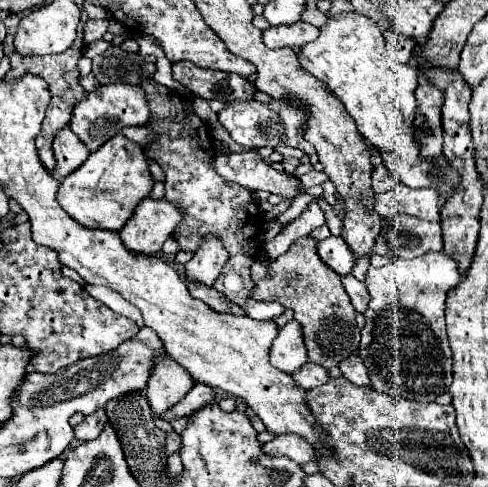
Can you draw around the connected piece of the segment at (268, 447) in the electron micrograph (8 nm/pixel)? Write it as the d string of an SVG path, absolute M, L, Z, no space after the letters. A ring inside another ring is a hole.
M299 434L277 436L271 442L263 444L263 450L269 456L289 456L297 464L305 464L305 462L315 460L315 448L305 438L299 438Z

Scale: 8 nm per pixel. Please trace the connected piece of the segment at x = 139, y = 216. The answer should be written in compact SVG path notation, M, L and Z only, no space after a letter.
M147 196L139 202L133 216L127 220L119 234L129 250L157 254L175 226L181 224L181 220L183 208L179 208L179 204L169 202L167 198L153 200Z

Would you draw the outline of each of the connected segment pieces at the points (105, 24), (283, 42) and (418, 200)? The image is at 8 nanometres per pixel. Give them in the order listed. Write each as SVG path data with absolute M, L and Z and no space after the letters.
M103 18L103 20L87 20L85 28L83 28L83 36L85 36L85 42L91 44L95 40L101 40L103 34L107 32L111 24L111 18Z
M295 22L285 26L269 26L263 32L263 42L267 48L295 48L299 44L307 44L319 36L319 30L307 22Z
M397 184L395 188L375 194L375 210L379 216L411 214L423 220L439 220L439 192L435 188L409 188Z

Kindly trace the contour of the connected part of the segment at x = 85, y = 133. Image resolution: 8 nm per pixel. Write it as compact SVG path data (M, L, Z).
M105 84L97 90L89 92L87 100L81 100L77 108L73 110L73 118L69 122L69 128L85 142L85 146L93 152L101 144L105 144L111 136L119 134L125 126L143 126L151 120L151 112L145 100L145 92L141 86L131 84Z

